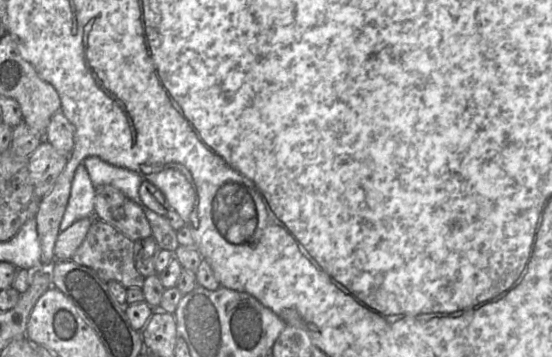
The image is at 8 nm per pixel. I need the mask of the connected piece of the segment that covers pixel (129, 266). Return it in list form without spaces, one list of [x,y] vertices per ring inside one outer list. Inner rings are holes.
[[[93,221],[71,260],[94,270],[105,282],[116,281],[127,289],[131,287],[142,289],[143,287],[145,278],[135,267],[134,241],[104,221]]]

